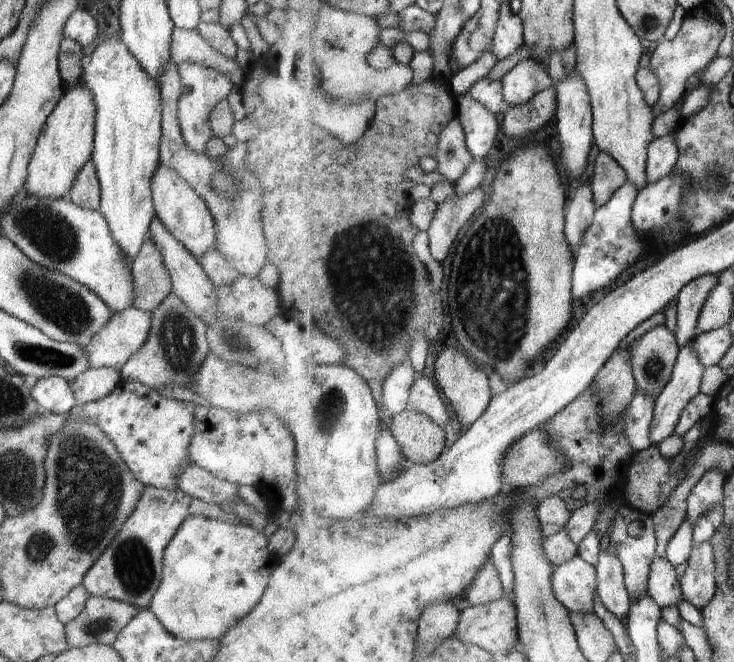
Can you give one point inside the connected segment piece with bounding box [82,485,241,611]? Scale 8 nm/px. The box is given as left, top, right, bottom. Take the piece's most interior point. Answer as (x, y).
(130, 569)

